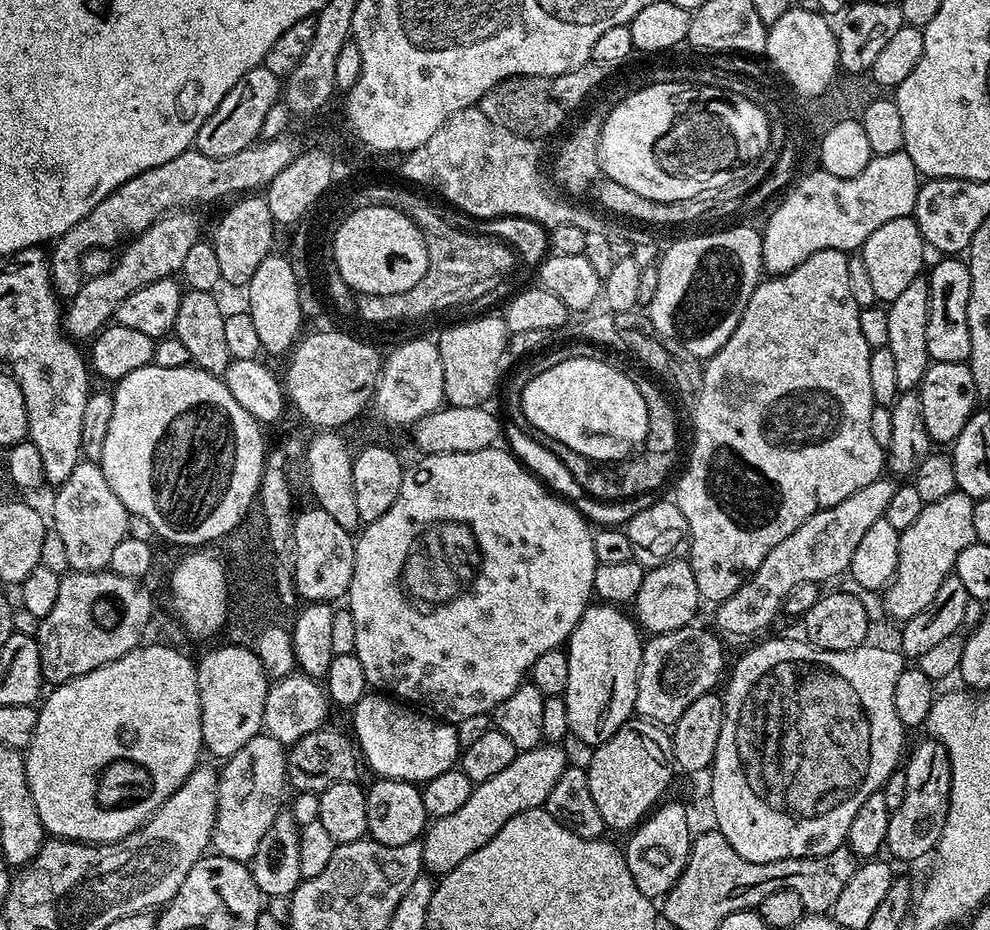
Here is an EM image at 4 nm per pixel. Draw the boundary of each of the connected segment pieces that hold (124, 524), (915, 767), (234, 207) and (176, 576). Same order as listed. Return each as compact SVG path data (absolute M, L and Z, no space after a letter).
M81 462L55 492L50 524L66 546L69 569L73 572L105 571L118 542L122 542L122 538L128 534L130 515L126 506L122 506L118 494L110 490L106 474L102 474L99 463Z
M935 738L927 739L912 753L907 753L906 763L902 768L906 774L906 798L902 798L902 806L898 806L898 810L892 812L886 841L886 852L889 852L887 855L893 861L920 860L927 852L929 855L940 841L940 835L946 826L952 777L950 758L944 744L939 744Z
M244 194L237 204L232 204L224 212L224 217L216 224L216 233L210 236L214 250L218 250L218 263L222 269L222 281L227 284L247 286L250 278L254 278L254 270L262 266L262 262L273 245L273 237L278 232L277 225L270 214L267 199L260 194Z
M192 550L172 572L172 612L192 636L210 636L225 625L228 615L228 572L219 558L208 550Z

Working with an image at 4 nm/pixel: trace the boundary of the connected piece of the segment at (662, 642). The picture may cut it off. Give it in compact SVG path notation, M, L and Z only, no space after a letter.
M696 627L661 632L645 643L638 670L637 717L653 720L661 726L671 726L678 718L682 718L686 706L690 706L694 698L702 698L702 694L717 687L720 671L724 668L724 648L719 640L721 637L715 631L707 632L704 628Z

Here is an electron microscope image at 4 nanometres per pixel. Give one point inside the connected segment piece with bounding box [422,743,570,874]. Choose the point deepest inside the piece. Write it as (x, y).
(526, 783)

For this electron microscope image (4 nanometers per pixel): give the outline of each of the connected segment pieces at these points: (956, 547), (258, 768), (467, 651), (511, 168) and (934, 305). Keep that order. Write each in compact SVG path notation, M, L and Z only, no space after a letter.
M957 490L938 502L925 504L918 519L900 533L898 566L892 581L882 592L885 613L897 622L903 622L914 618L918 610L926 610L934 594L938 594L938 586L953 575L958 554L974 543L974 502L967 494Z
M261 734L250 738L250 742L246 742L246 746L238 750L238 754L227 757L225 764L228 765L225 766L224 772L222 768L218 776L220 785L216 795L216 828L212 831L211 847L217 856L250 862L254 858L254 850L258 850L258 842L262 842L266 830L270 830L270 822L282 810L280 799L284 796L288 779L286 748L278 742L278 738Z
M493 446L473 452L421 455L417 464L409 463L405 467L402 490L398 490L394 506L390 506L390 510L386 510L386 514L382 514L382 518L374 523L363 525L362 531L355 537L354 574L346 597L346 607L354 614L354 654L358 662L362 662L362 670L373 689L391 694L409 705L429 708L424 710L444 722L472 720L483 712L484 715L491 713L497 704L506 702L506 698L510 698L510 694L514 694L514 690L525 683L534 661L541 654L546 654L546 650L561 647L572 635L574 626L578 626L594 596L592 587L597 563L594 558L593 529L588 528L587 522L580 517L578 507L549 491L510 451L501 448Z
M473 106L450 114L433 136L403 157L404 176L424 188L433 188L466 216L482 220L520 216L545 226L567 224L573 219L572 212L544 189L536 147L537 141L494 126L480 107Z
M940 258L927 273L930 286L930 310L926 322L926 350L932 362L958 362L963 364L970 358L970 326L966 310L970 302L970 270L960 258Z

